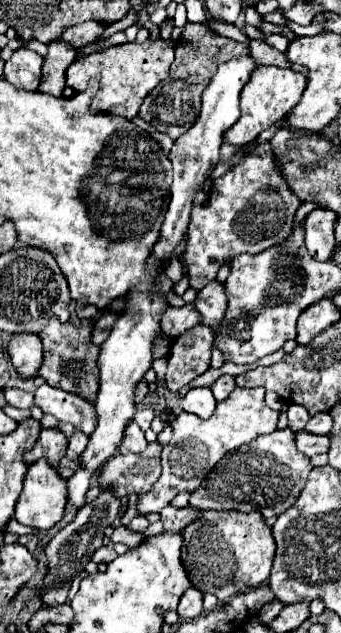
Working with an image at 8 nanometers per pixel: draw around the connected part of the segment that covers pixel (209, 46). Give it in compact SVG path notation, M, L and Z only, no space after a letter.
M190 22L184 34L176 40L176 60L170 68L170 76L162 80L142 102L138 116L142 120L150 120L150 124L158 130L168 134L172 140L188 132L192 120L196 120L196 112L200 112L200 96L208 86L208 80L216 74L218 64L232 60L236 56L246 56L248 44L234 42L224 36L212 34L212 30L204 24Z

